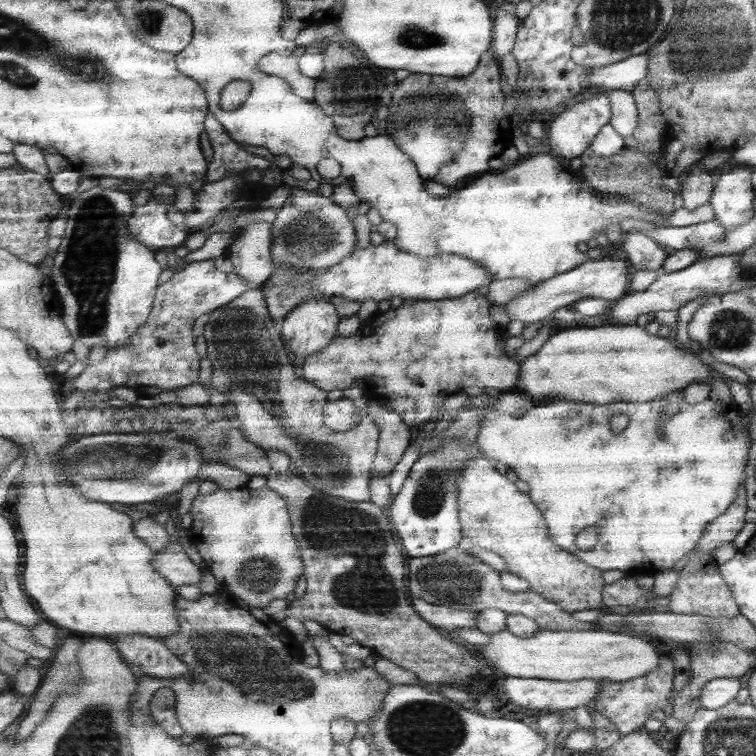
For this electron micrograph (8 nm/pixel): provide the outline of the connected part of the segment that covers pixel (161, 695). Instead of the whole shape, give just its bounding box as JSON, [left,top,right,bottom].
[151,688,183,738]

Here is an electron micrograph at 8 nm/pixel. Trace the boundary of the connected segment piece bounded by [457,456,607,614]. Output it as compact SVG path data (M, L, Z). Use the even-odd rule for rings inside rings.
M471 458L457 484L457 496L461 498L461 526L465 538L473 546L481 546L499 554L507 562L507 572L517 574L529 582L531 592L553 600L567 612L599 610L605 606L605 580L603 570L587 564L577 554L571 554L559 546L545 524L545 516L533 504L533 500L519 492L505 474L495 468L495 460Z

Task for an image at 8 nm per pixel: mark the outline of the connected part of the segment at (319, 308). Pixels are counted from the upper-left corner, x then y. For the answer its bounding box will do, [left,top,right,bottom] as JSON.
[281,300,341,364]

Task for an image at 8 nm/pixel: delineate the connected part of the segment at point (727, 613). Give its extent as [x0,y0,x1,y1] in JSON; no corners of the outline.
[669,486,747,618]

